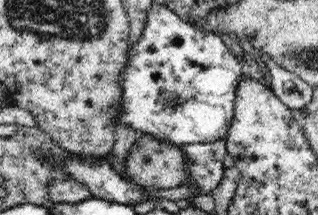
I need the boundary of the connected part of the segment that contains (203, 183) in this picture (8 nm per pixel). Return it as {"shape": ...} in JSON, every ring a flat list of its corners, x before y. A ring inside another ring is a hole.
{"shape":[[215,141,215,143,197,143,197,144,183,144,179,146,183,156,185,156,185,181,183,185,194,187,197,189,197,195,212,195,213,190,219,187,225,173,225,166,223,164,223,157,228,152,226,150,226,141]]}

